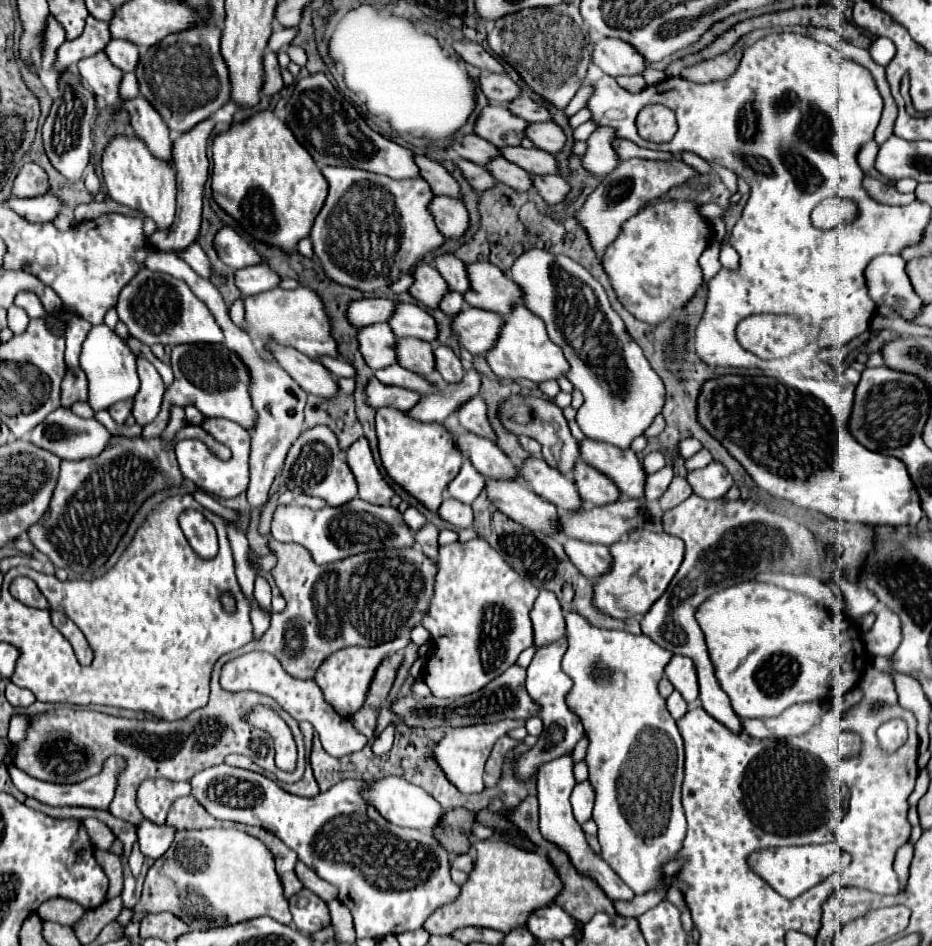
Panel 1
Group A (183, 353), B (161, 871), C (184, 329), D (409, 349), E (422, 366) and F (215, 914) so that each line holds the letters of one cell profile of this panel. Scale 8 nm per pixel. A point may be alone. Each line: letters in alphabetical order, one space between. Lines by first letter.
A
B F
C
D E

